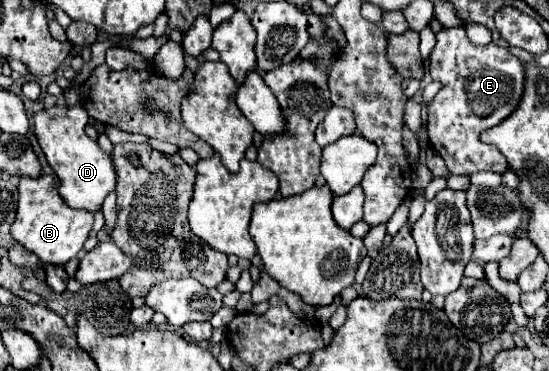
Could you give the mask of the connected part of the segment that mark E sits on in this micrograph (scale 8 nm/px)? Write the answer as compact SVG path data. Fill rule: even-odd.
M462 26L444 28L436 34L436 40L428 58L428 70L432 80L440 80L444 88L428 104L430 144L454 176L472 176L484 170L504 174L508 162L494 146L480 142L480 132L506 120L520 104L524 94L524 64L494 42L486 46L472 44Z

